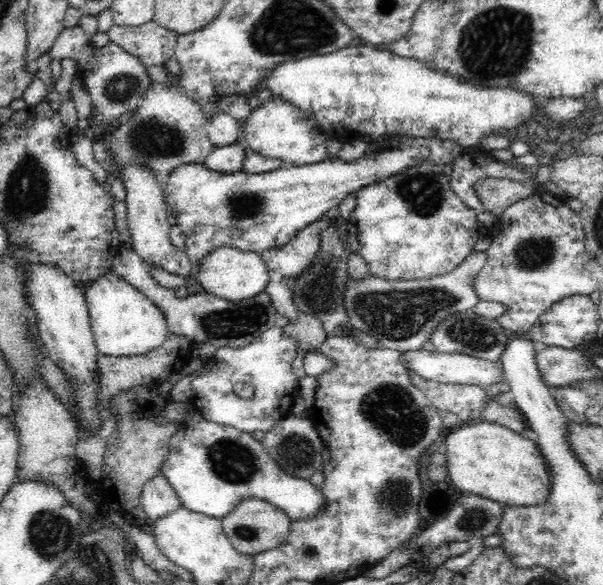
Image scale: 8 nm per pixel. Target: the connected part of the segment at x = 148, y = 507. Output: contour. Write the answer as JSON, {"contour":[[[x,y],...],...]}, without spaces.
{"contour":[[[161,472],[155,479],[149,480],[149,483],[144,485],[141,494],[141,507],[148,518],[148,527],[155,520],[171,514],[173,510],[177,510],[181,506],[177,493]]]}

